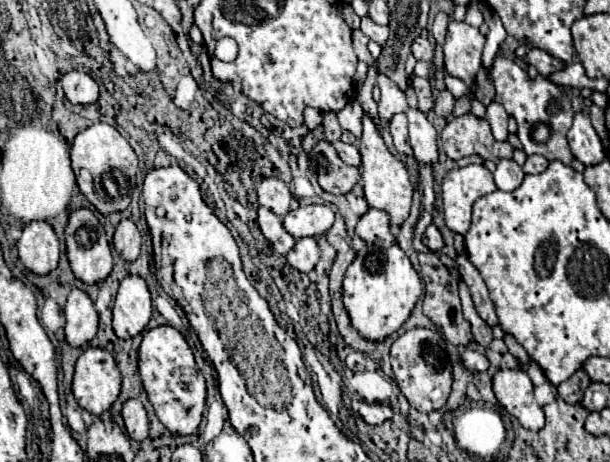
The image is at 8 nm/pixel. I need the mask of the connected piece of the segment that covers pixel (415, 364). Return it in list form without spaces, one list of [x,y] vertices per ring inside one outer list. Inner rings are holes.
[[[412,328],[400,334],[390,346],[390,360],[394,370],[394,380],[400,392],[406,396],[410,406],[420,412],[440,410],[452,390],[452,364],[446,352],[446,340],[438,330]]]

